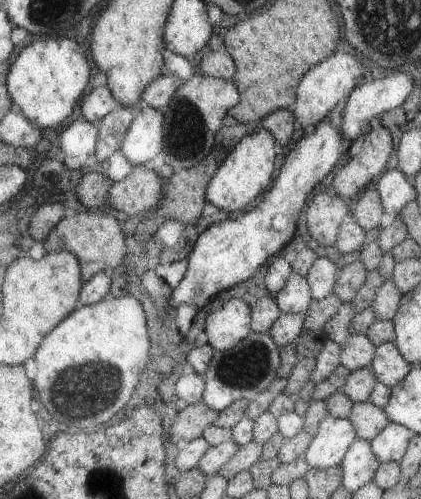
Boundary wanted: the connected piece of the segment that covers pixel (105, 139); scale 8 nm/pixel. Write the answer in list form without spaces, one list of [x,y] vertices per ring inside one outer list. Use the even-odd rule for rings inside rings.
[[[105,86],[84,93],[80,113],[86,122],[97,126],[97,145],[93,157],[96,162],[110,158],[119,149],[120,141],[138,111],[136,106],[120,106]]]

